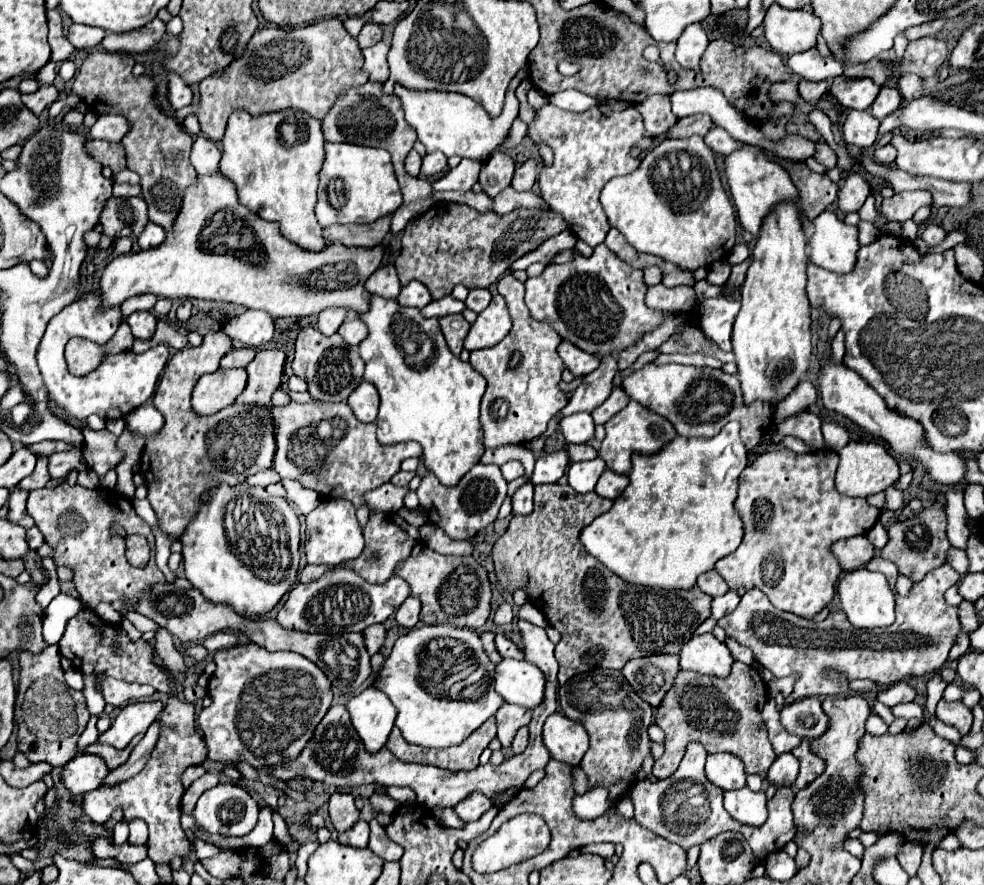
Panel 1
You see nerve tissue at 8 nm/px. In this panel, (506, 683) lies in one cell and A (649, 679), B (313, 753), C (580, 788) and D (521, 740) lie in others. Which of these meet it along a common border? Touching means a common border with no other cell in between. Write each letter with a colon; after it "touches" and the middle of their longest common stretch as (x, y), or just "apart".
A: apart
B: touches (543, 677)
C: apart
D: apart

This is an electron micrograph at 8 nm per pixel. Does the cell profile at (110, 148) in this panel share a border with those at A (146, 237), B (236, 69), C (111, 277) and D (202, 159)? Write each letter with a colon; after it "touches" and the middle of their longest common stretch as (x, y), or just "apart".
A: apart
B: apart
C: apart
D: apart

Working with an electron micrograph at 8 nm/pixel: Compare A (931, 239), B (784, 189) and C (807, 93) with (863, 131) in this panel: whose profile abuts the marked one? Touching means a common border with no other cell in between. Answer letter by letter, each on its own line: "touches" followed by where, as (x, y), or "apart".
A: apart
B: apart
C: apart

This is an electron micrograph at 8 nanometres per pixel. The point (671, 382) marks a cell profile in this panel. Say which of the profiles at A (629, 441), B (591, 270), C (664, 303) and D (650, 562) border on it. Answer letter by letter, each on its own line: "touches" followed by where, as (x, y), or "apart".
A: touches (656, 413)
B: apart
C: apart
D: touches (719, 431)

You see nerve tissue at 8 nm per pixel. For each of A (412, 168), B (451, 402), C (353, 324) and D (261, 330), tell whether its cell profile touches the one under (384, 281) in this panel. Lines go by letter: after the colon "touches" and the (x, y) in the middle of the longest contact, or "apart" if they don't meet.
A: apart
B: touches (382, 296)
C: apart
D: apart

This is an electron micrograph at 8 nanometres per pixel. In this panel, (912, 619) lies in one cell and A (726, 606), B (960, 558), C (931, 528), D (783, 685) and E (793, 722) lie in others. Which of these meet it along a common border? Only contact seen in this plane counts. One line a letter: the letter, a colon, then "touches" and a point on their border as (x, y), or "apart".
A: touches (732, 611)
B: touches (954, 568)
C: touches (930, 571)
D: touches (794, 682)
E: touches (803, 698)

